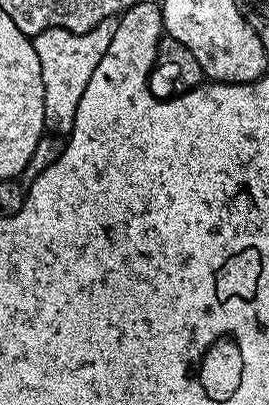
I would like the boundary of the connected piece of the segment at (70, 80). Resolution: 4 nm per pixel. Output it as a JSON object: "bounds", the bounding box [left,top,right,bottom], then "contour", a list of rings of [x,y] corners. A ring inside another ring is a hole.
{"bounds":[33,21,113,137],"contour":[[[107,21],[83,35],[60,27],[50,27],[40,35],[34,36],[33,42],[37,49],[37,61],[41,61],[41,77],[45,89],[43,125],[48,132],[56,131],[60,137],[71,134],[81,93],[85,93],[85,85],[89,85],[89,77],[93,77],[93,69],[101,65],[101,57],[105,57],[109,41],[113,41],[113,36],[111,36],[111,23]]]}

